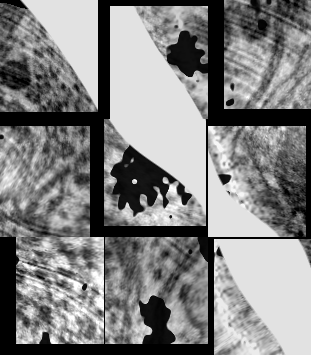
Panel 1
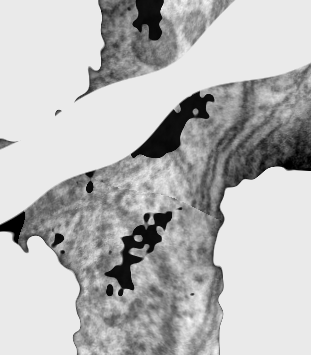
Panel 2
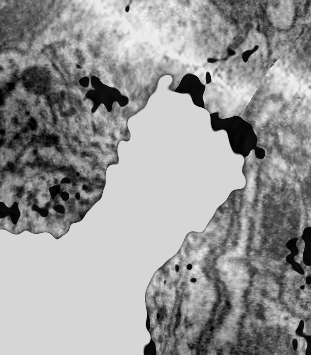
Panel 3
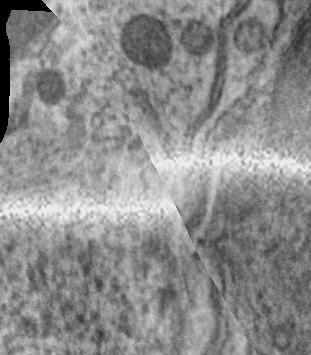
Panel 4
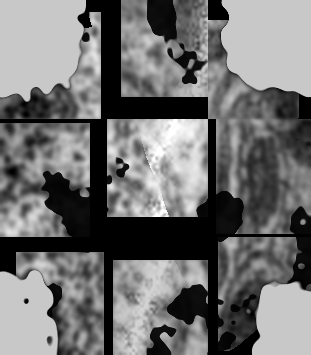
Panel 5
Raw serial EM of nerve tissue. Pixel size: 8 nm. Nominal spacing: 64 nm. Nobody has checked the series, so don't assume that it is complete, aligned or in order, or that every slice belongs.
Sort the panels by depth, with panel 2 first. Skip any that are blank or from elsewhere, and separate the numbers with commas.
2, 1, 4, 3, 5

